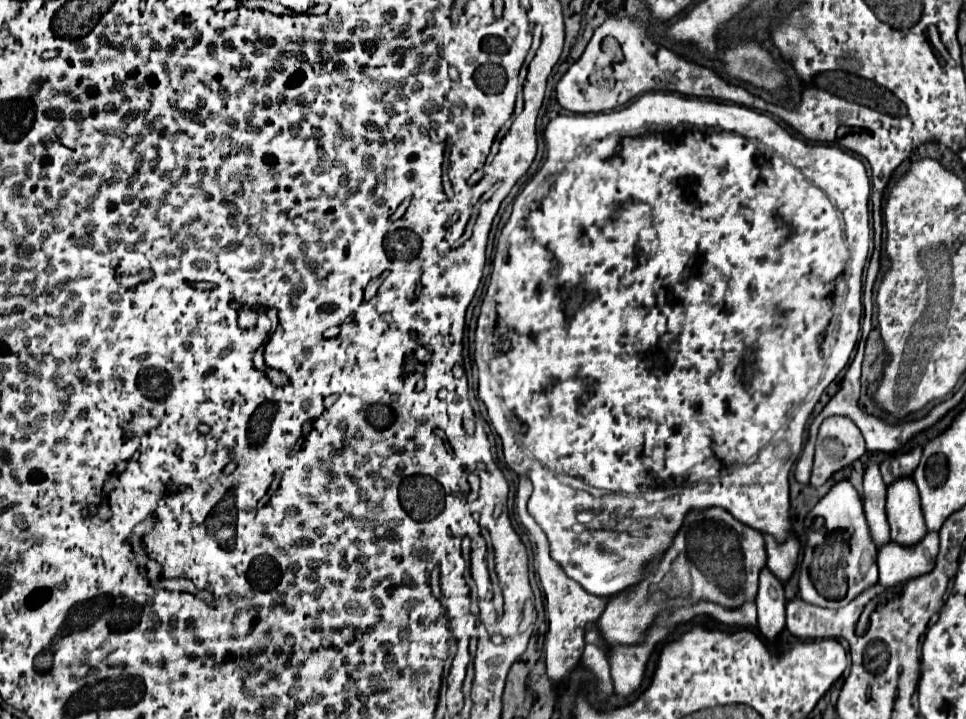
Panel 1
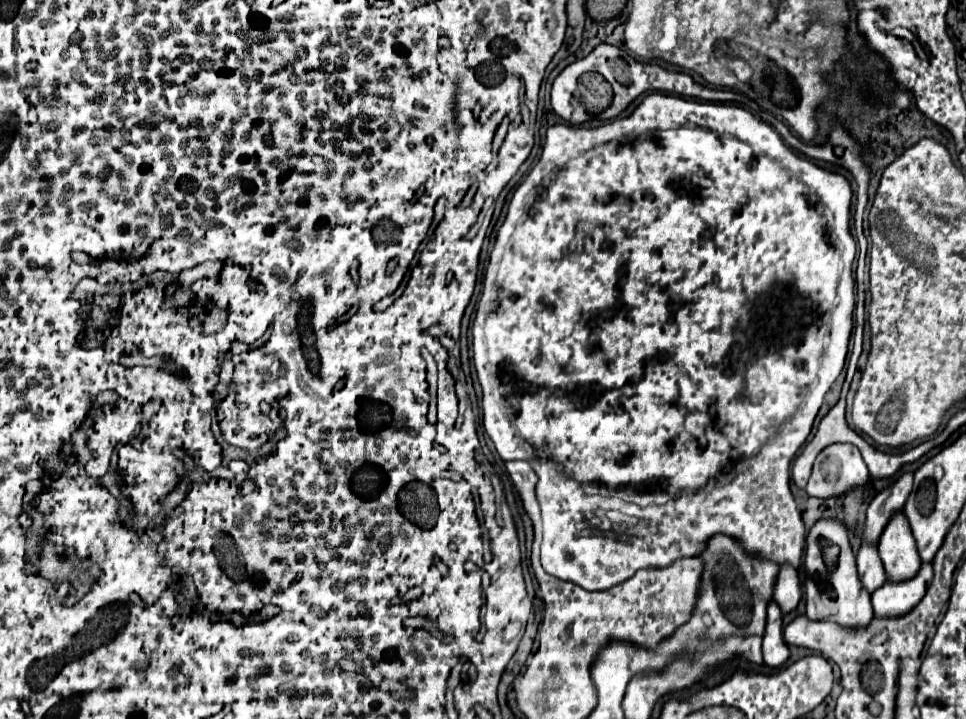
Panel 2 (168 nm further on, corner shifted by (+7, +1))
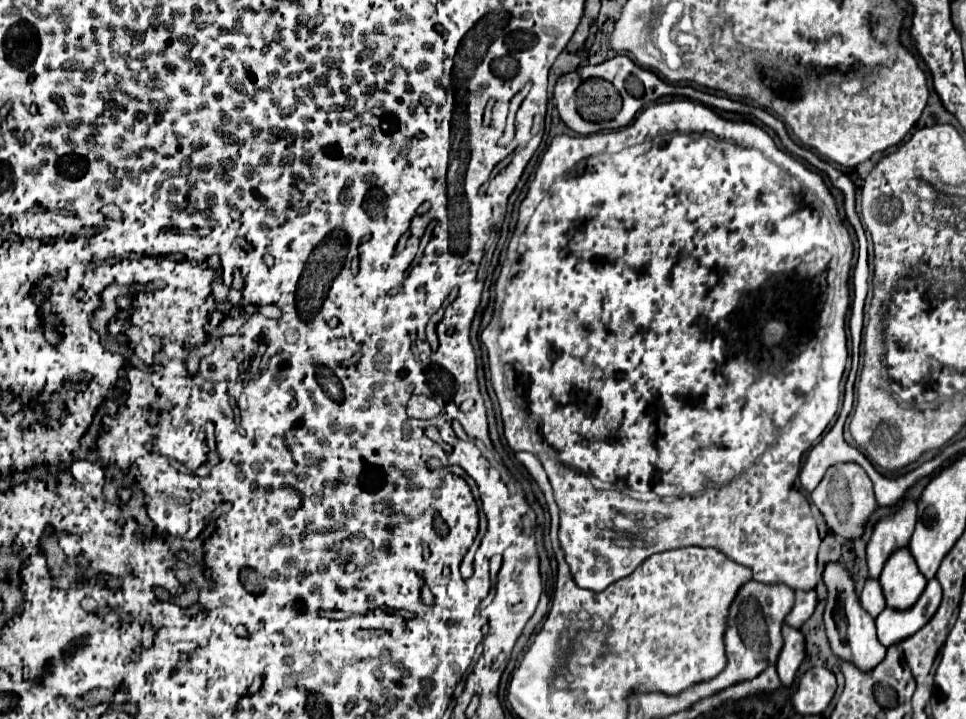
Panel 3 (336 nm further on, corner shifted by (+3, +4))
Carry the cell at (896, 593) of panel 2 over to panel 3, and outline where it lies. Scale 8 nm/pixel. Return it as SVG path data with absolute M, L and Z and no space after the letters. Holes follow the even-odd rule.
M934 578L928 582L924 594L910 610L898 612L898 610L886 608L876 618L880 644L890 648L900 640L906 640L908 636L914 636L924 624L928 624L928 620L932 620L940 602L942 602L942 588L940 588L940 582Z

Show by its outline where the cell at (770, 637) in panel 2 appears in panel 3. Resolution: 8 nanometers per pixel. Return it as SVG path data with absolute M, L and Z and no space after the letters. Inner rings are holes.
M784 624L784 648L780 652L780 658L778 658L778 676L782 680L782 684L786 688L790 688L794 684L794 678L796 678L796 672L800 668L800 664L804 662L806 658L806 642L804 642L804 636L800 630L794 630L790 626Z

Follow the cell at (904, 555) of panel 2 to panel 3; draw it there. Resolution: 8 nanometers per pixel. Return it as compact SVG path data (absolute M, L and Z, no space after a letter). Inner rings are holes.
M902 548L888 558L880 576L880 586L888 608L902 612L916 604L926 588L926 580L918 572L908 548Z

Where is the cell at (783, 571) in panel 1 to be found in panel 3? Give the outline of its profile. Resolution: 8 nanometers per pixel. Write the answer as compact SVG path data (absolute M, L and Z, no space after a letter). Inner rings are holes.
M796 592L796 604L792 608L792 614L788 614L786 622L792 628L802 628L804 622L814 614L816 610L816 592Z

